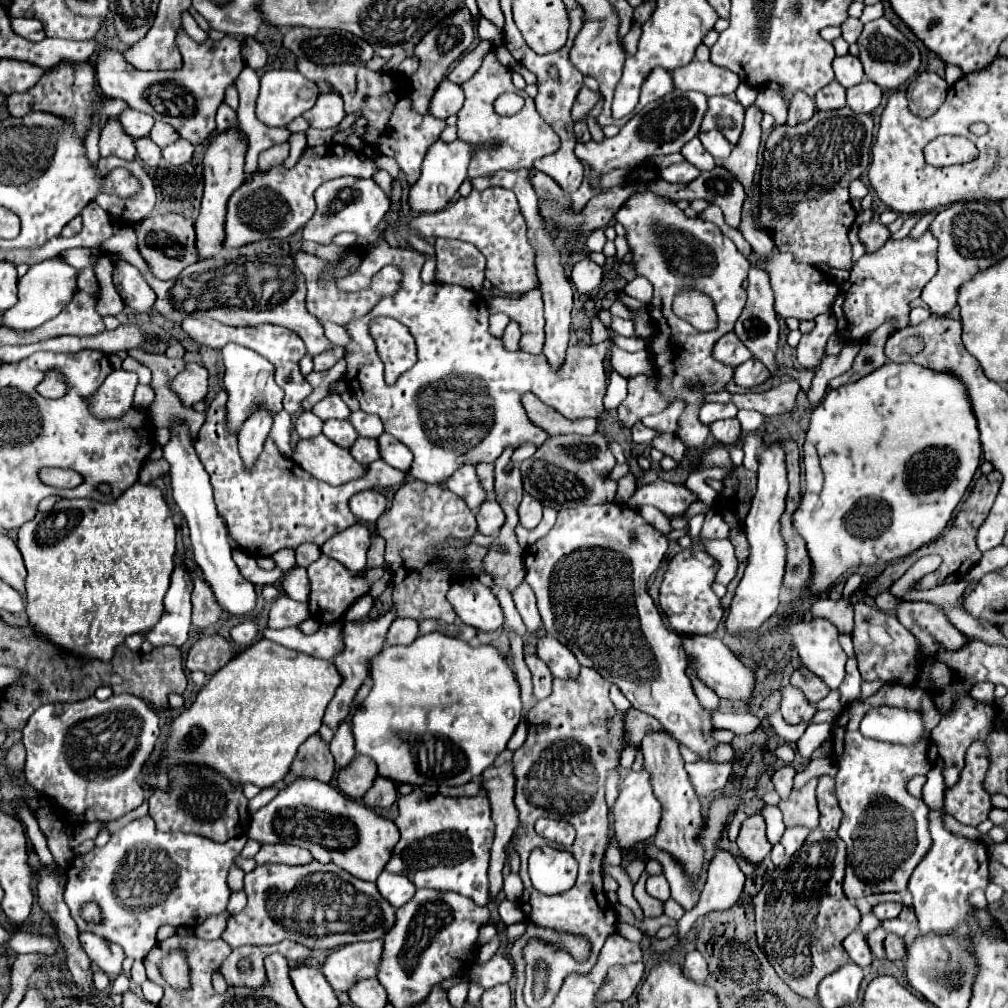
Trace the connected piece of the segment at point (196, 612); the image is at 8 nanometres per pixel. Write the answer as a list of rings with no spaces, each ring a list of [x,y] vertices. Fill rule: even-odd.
[[[191,576],[193,592],[191,592],[192,625],[197,628],[209,627],[221,620],[221,606],[217,604],[211,586],[207,586],[205,578]]]

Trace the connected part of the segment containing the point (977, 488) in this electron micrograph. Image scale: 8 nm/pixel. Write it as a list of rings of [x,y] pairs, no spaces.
[[[993,470],[993,472],[987,474],[987,476],[981,476],[981,478],[975,482],[973,492],[969,494],[969,498],[963,502],[965,508],[959,510],[959,514],[955,516],[953,524],[949,526],[949,530],[939,536],[939,556],[943,556],[943,562],[941,562],[939,570],[933,572],[933,586],[943,584],[943,582],[947,582],[947,580],[951,580],[951,578],[957,580],[957,578],[959,578],[959,572],[957,572],[957,570],[961,568],[963,562],[965,562],[965,572],[963,572],[963,576],[979,562],[981,554],[979,554],[979,548],[977,548],[977,542],[975,542],[977,530],[979,530],[979,526],[985,522],[985,518],[987,518],[987,514],[989,514],[989,510],[991,510],[991,506],[993,506],[993,502],[995,502],[995,498],[997,498],[997,494],[999,494],[999,486],[1001,486],[1001,474],[999,474],[997,470]]]

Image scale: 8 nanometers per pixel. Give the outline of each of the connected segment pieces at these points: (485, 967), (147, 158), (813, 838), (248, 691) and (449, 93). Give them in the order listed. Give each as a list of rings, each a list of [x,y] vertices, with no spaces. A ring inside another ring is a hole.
[[[495,954],[485,964],[475,964],[471,968],[471,980],[479,982],[485,990],[493,988],[497,984],[511,980],[511,964],[503,954]]]
[[[143,136],[143,138],[135,140],[135,148],[137,148],[137,156],[139,156],[147,166],[157,166],[157,162],[161,160],[161,148],[155,146],[149,136]]]
[[[819,778],[817,802],[821,812],[819,826],[807,836],[801,850],[789,858],[787,866],[777,868],[753,898],[759,948],[779,978],[803,998],[817,998],[819,982],[849,962],[841,942],[861,920],[859,910],[843,894],[847,850],[837,836],[843,812],[835,798],[833,778]]]
[[[259,640],[257,644],[253,644],[251,648],[247,648],[245,652],[239,652],[229,664],[225,664],[219,672],[215,672],[211,676],[211,680],[199,690],[199,694],[195,696],[195,700],[191,702],[191,706],[187,706],[185,710],[181,710],[181,714],[177,718],[171,720],[169,728],[167,728],[167,734],[165,734],[165,742],[163,746],[153,754],[153,762],[149,766],[147,772],[141,774],[141,786],[143,788],[149,788],[149,790],[171,790],[171,776],[169,776],[169,770],[173,766],[187,766],[187,764],[199,764],[199,766],[211,766],[211,770],[215,770],[217,774],[223,774],[223,778],[227,778],[231,782],[231,786],[235,788],[243,788],[247,782],[253,782],[255,786],[259,788],[269,788],[273,784],[277,784],[279,780],[283,780],[287,776],[287,770],[289,770],[289,764],[293,762],[295,754],[297,754],[297,748],[311,736],[319,730],[321,726],[321,720],[323,720],[323,714],[325,714],[325,706],[331,702],[337,686],[341,684],[341,676],[339,672],[335,670],[333,662],[331,660],[321,660],[321,658],[313,658],[313,656],[307,656],[307,654],[301,654],[297,650],[289,650],[285,646],[279,646],[271,640]]]
[[[443,80],[433,94],[431,114],[437,118],[449,118],[451,114],[457,114],[461,106],[463,106],[463,90],[457,84]]]

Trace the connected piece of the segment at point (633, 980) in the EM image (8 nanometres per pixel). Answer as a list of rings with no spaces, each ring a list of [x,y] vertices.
[[[635,962],[625,968],[613,968],[609,970],[609,980],[607,980],[609,984],[601,990],[599,998],[603,998],[603,1002],[605,1000],[627,1002],[641,984],[641,978],[643,978],[643,962]]]

